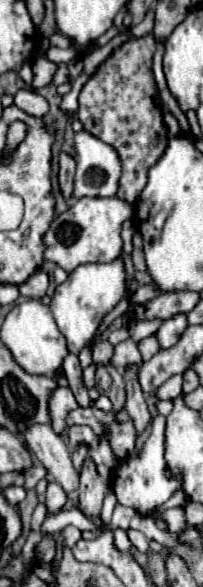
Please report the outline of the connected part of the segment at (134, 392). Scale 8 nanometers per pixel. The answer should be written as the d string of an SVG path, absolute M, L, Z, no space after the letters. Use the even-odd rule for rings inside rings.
M131 365L131 367L125 369L125 383L127 383L125 409L127 409L127 413L131 415L131 419L135 423L137 435L141 435L147 429L149 421L151 421L151 413L147 409L145 395L141 393L141 387L137 385L137 369L139 369L139 365Z

